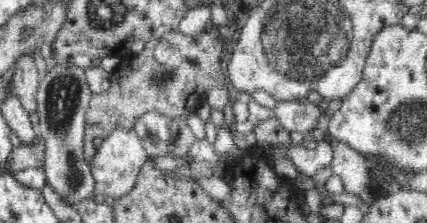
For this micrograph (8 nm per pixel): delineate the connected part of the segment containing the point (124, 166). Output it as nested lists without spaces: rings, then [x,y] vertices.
[[[116,128],[106,136],[101,145],[96,148],[96,152],[91,160],[91,176],[94,178],[94,192],[101,197],[112,198],[114,200],[129,194],[139,178],[141,168],[151,157],[147,154],[145,145],[141,137],[133,128]]]

